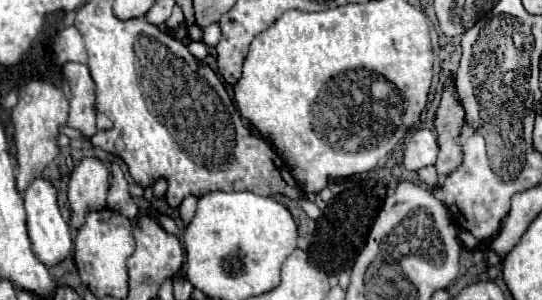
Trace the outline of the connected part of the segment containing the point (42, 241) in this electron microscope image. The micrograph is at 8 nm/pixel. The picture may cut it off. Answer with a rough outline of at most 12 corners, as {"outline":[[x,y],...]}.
{"outline":[[35,179],[25,211],[33,253],[55,267],[73,247],[57,191]]}

